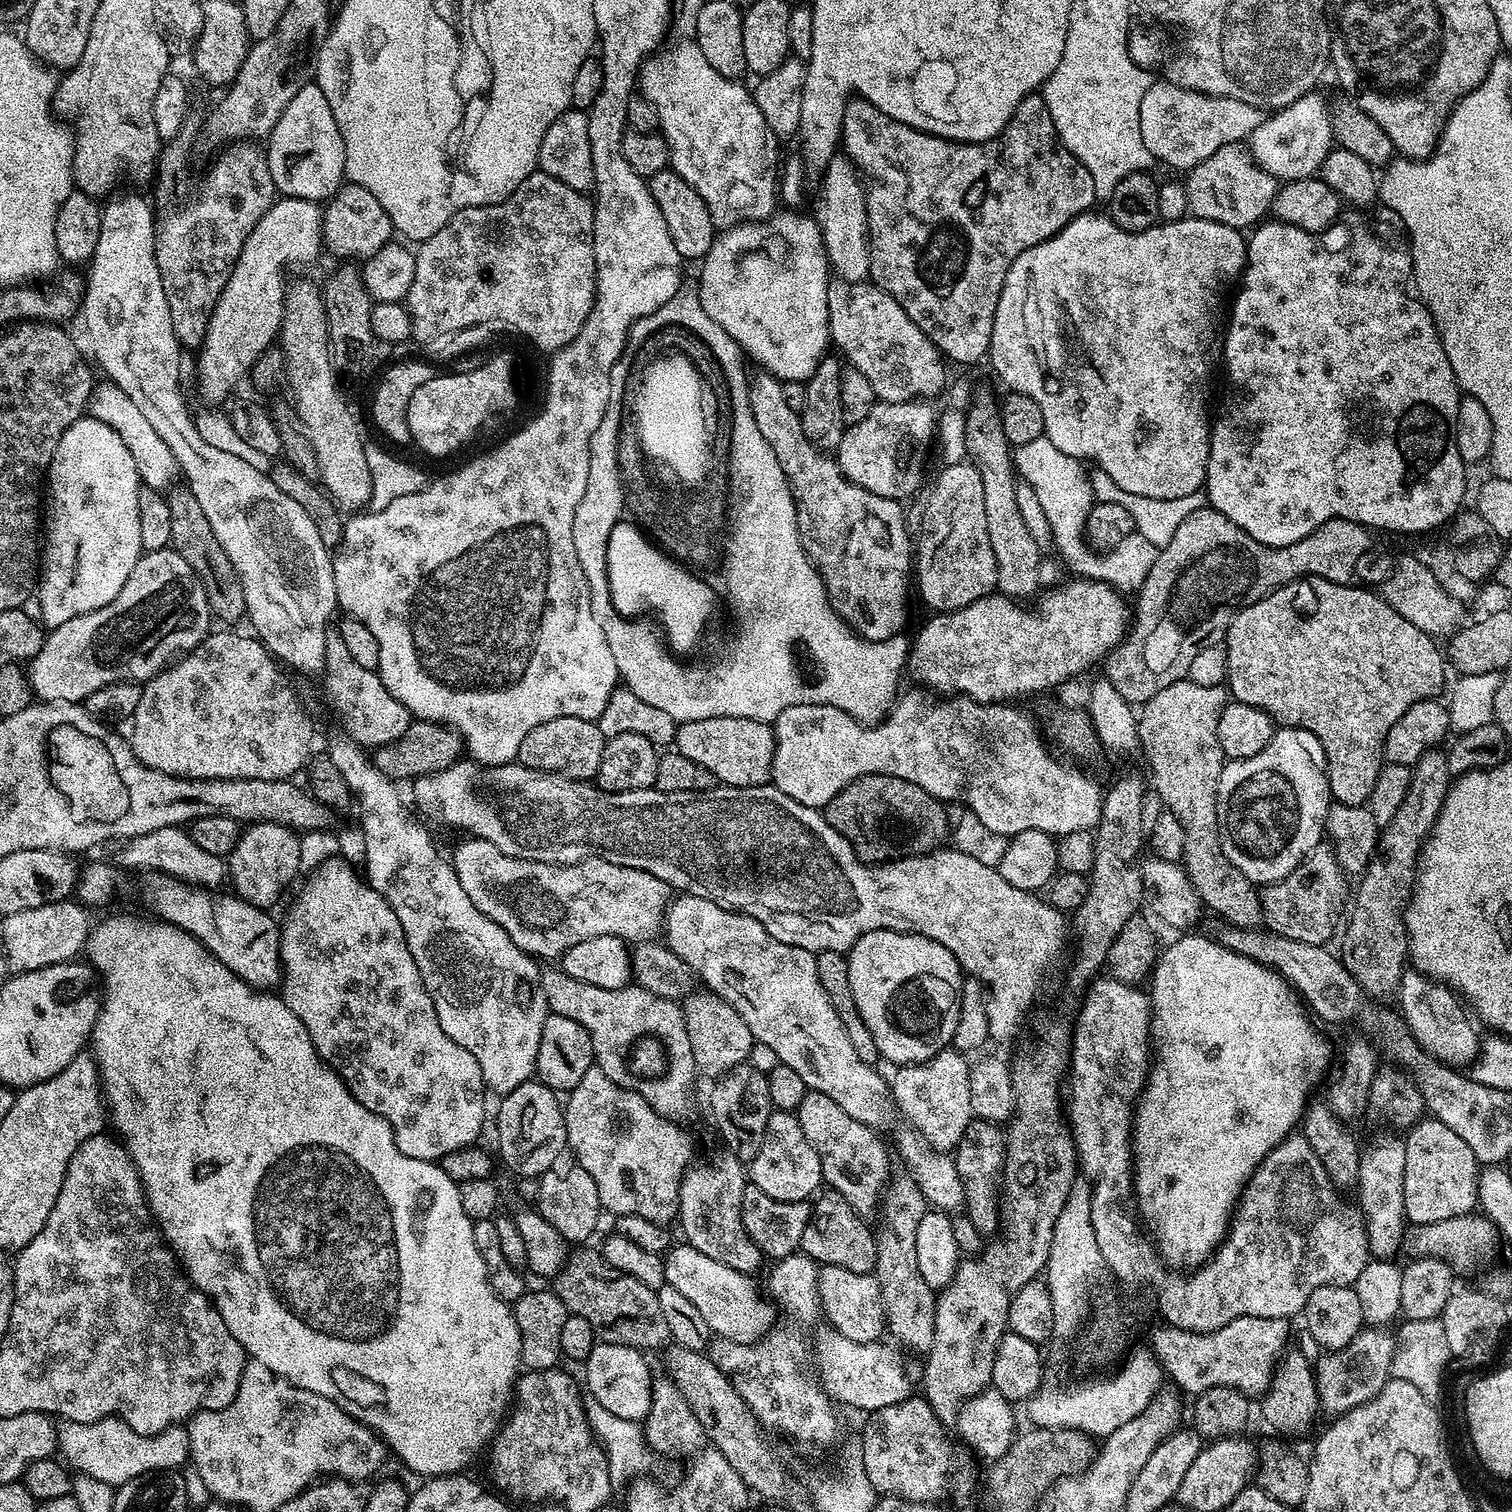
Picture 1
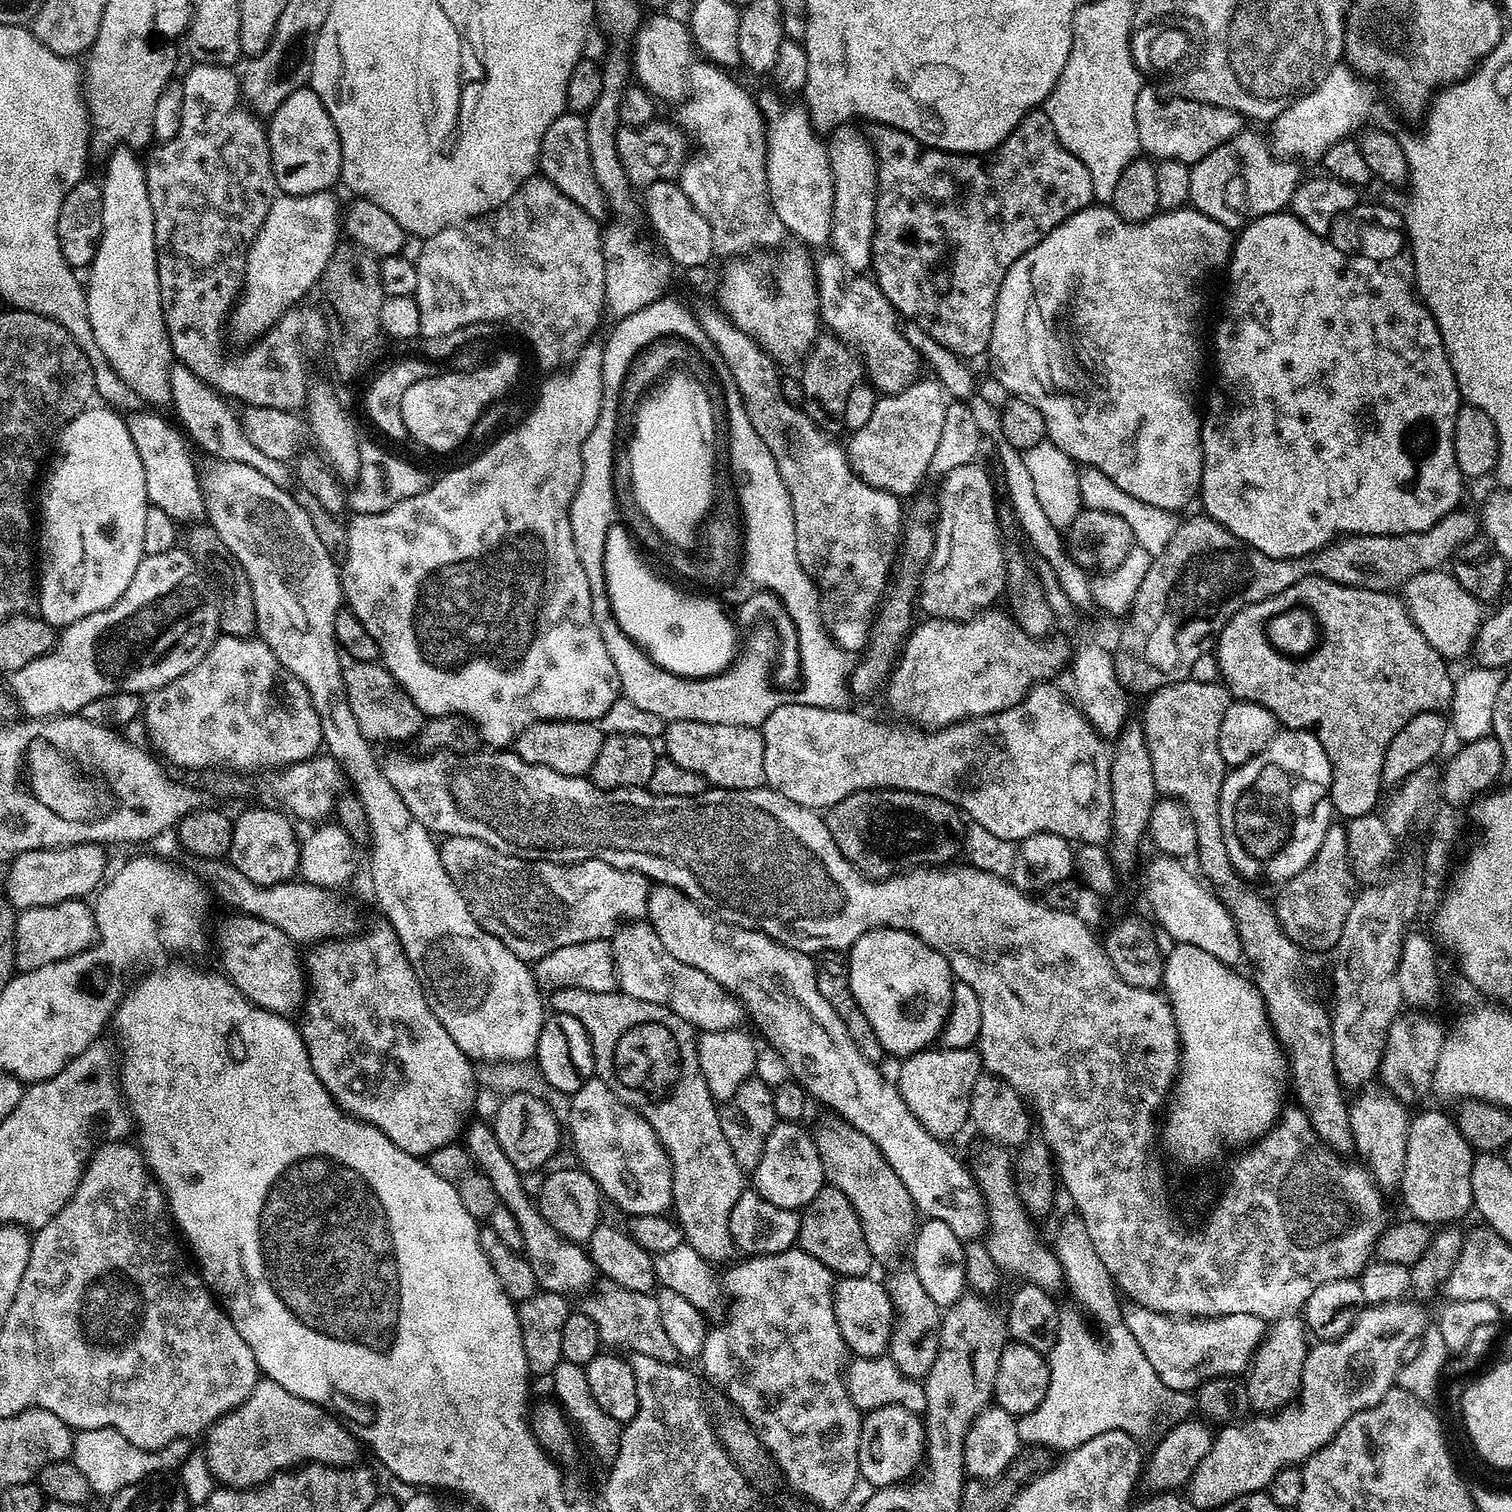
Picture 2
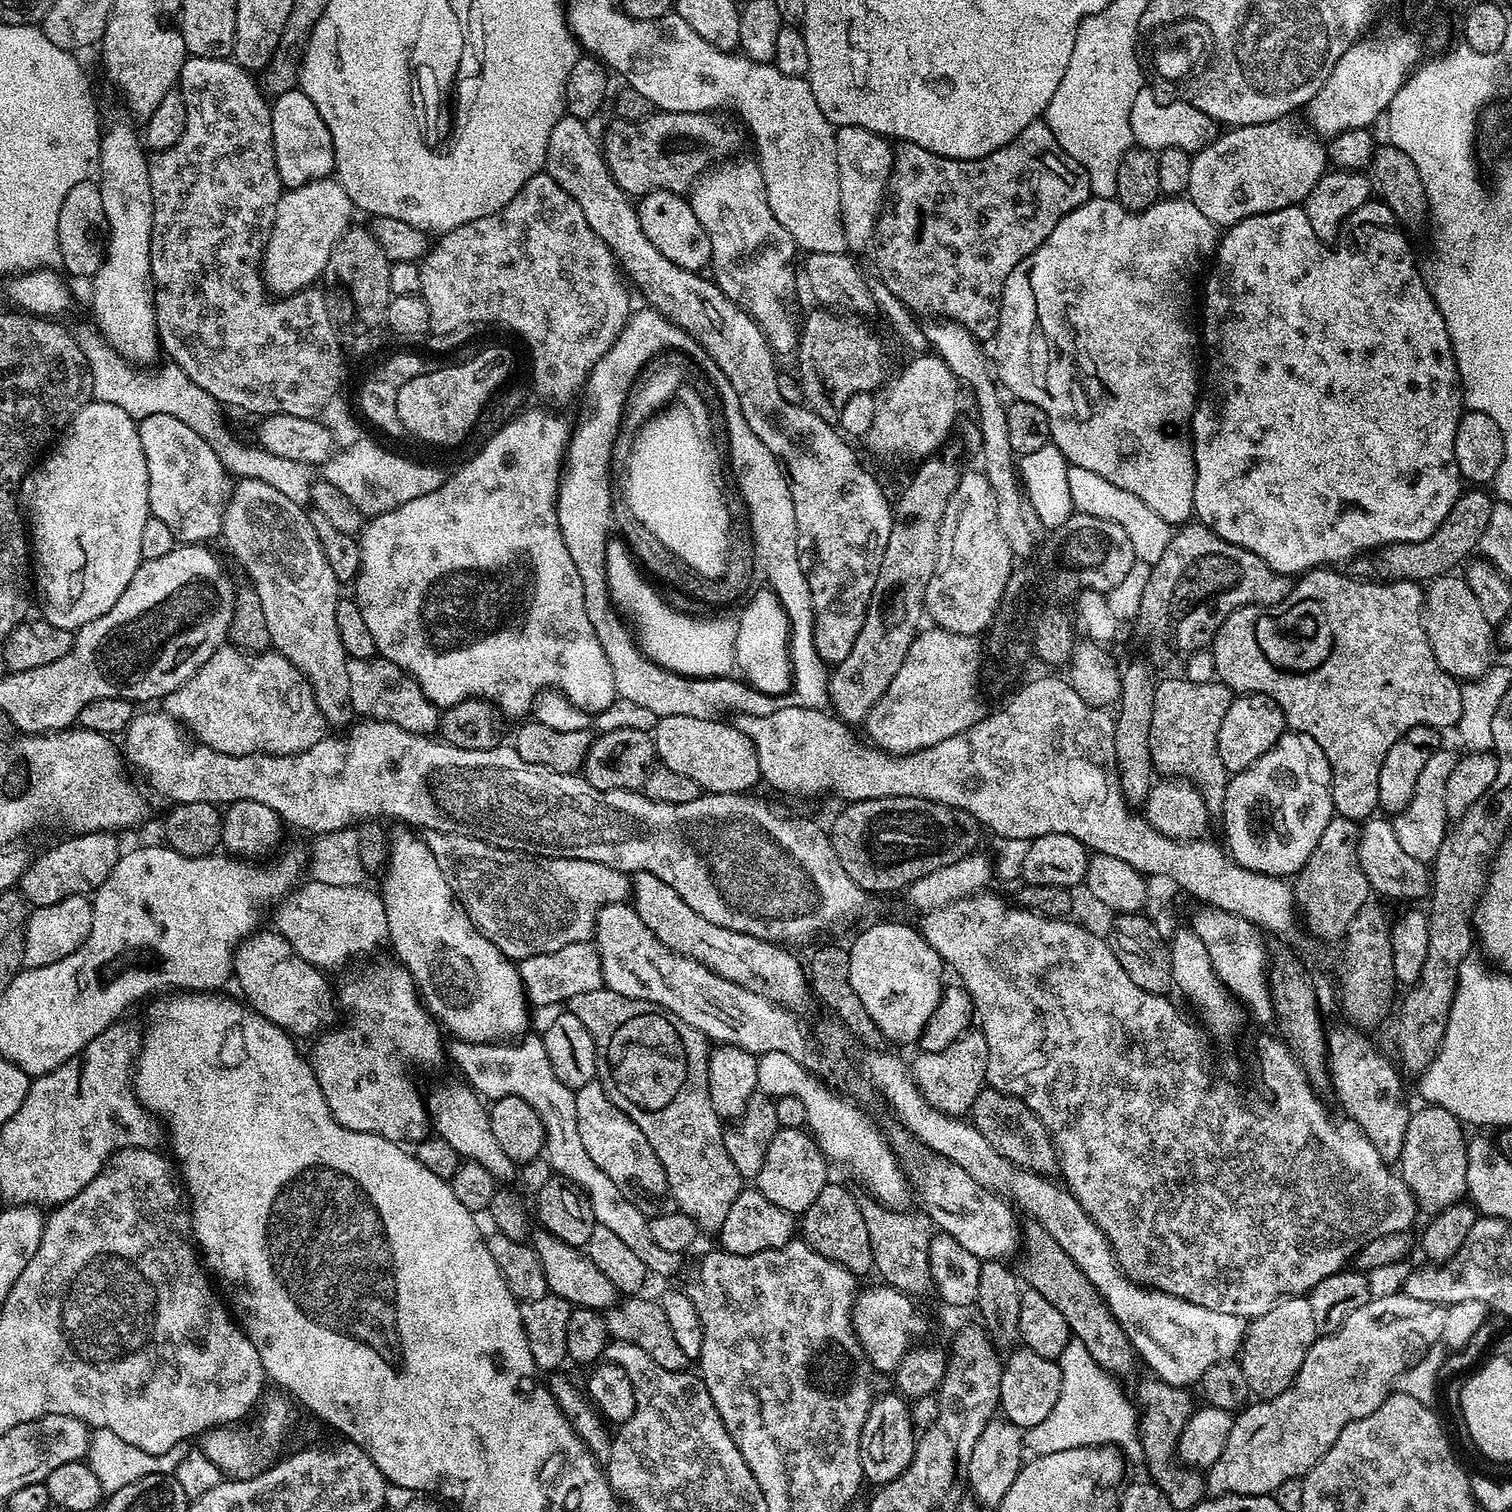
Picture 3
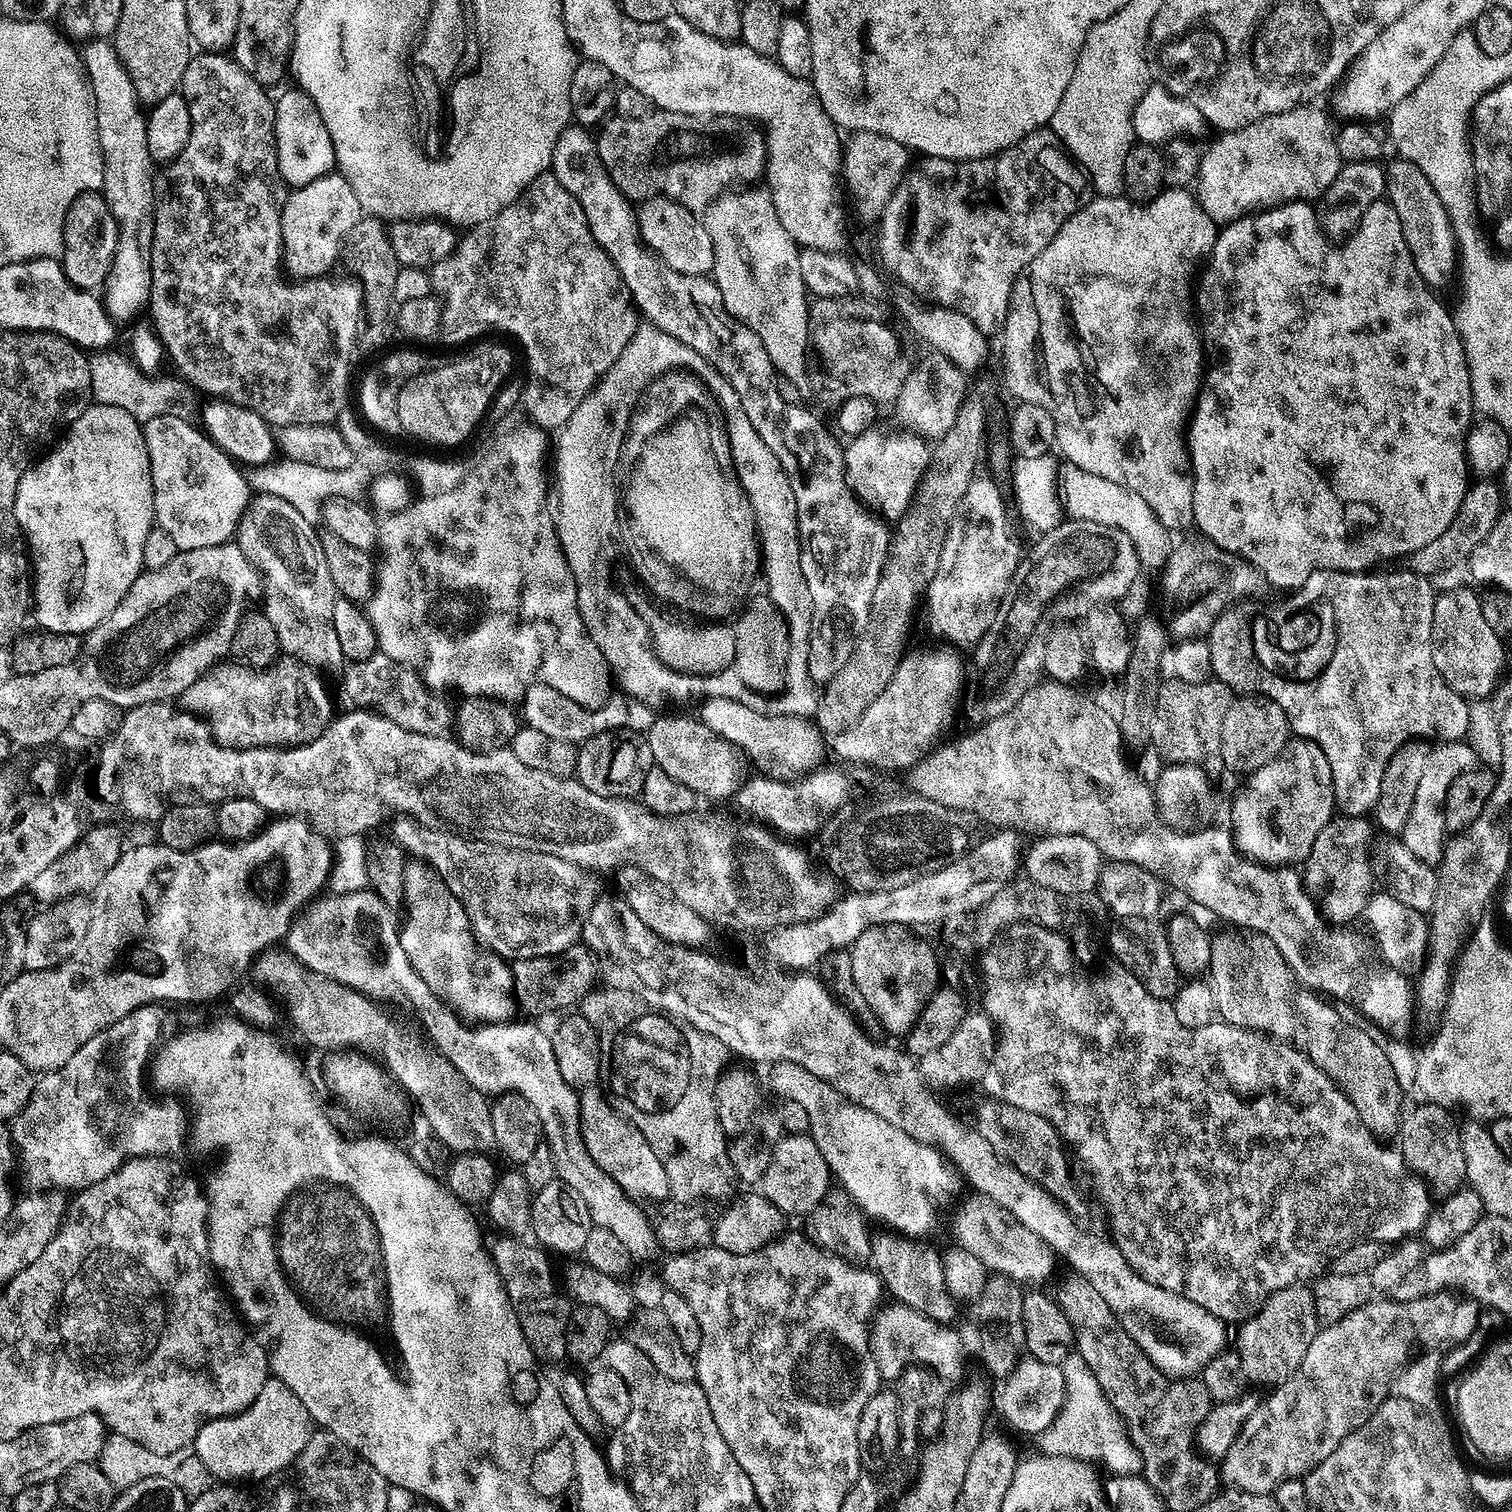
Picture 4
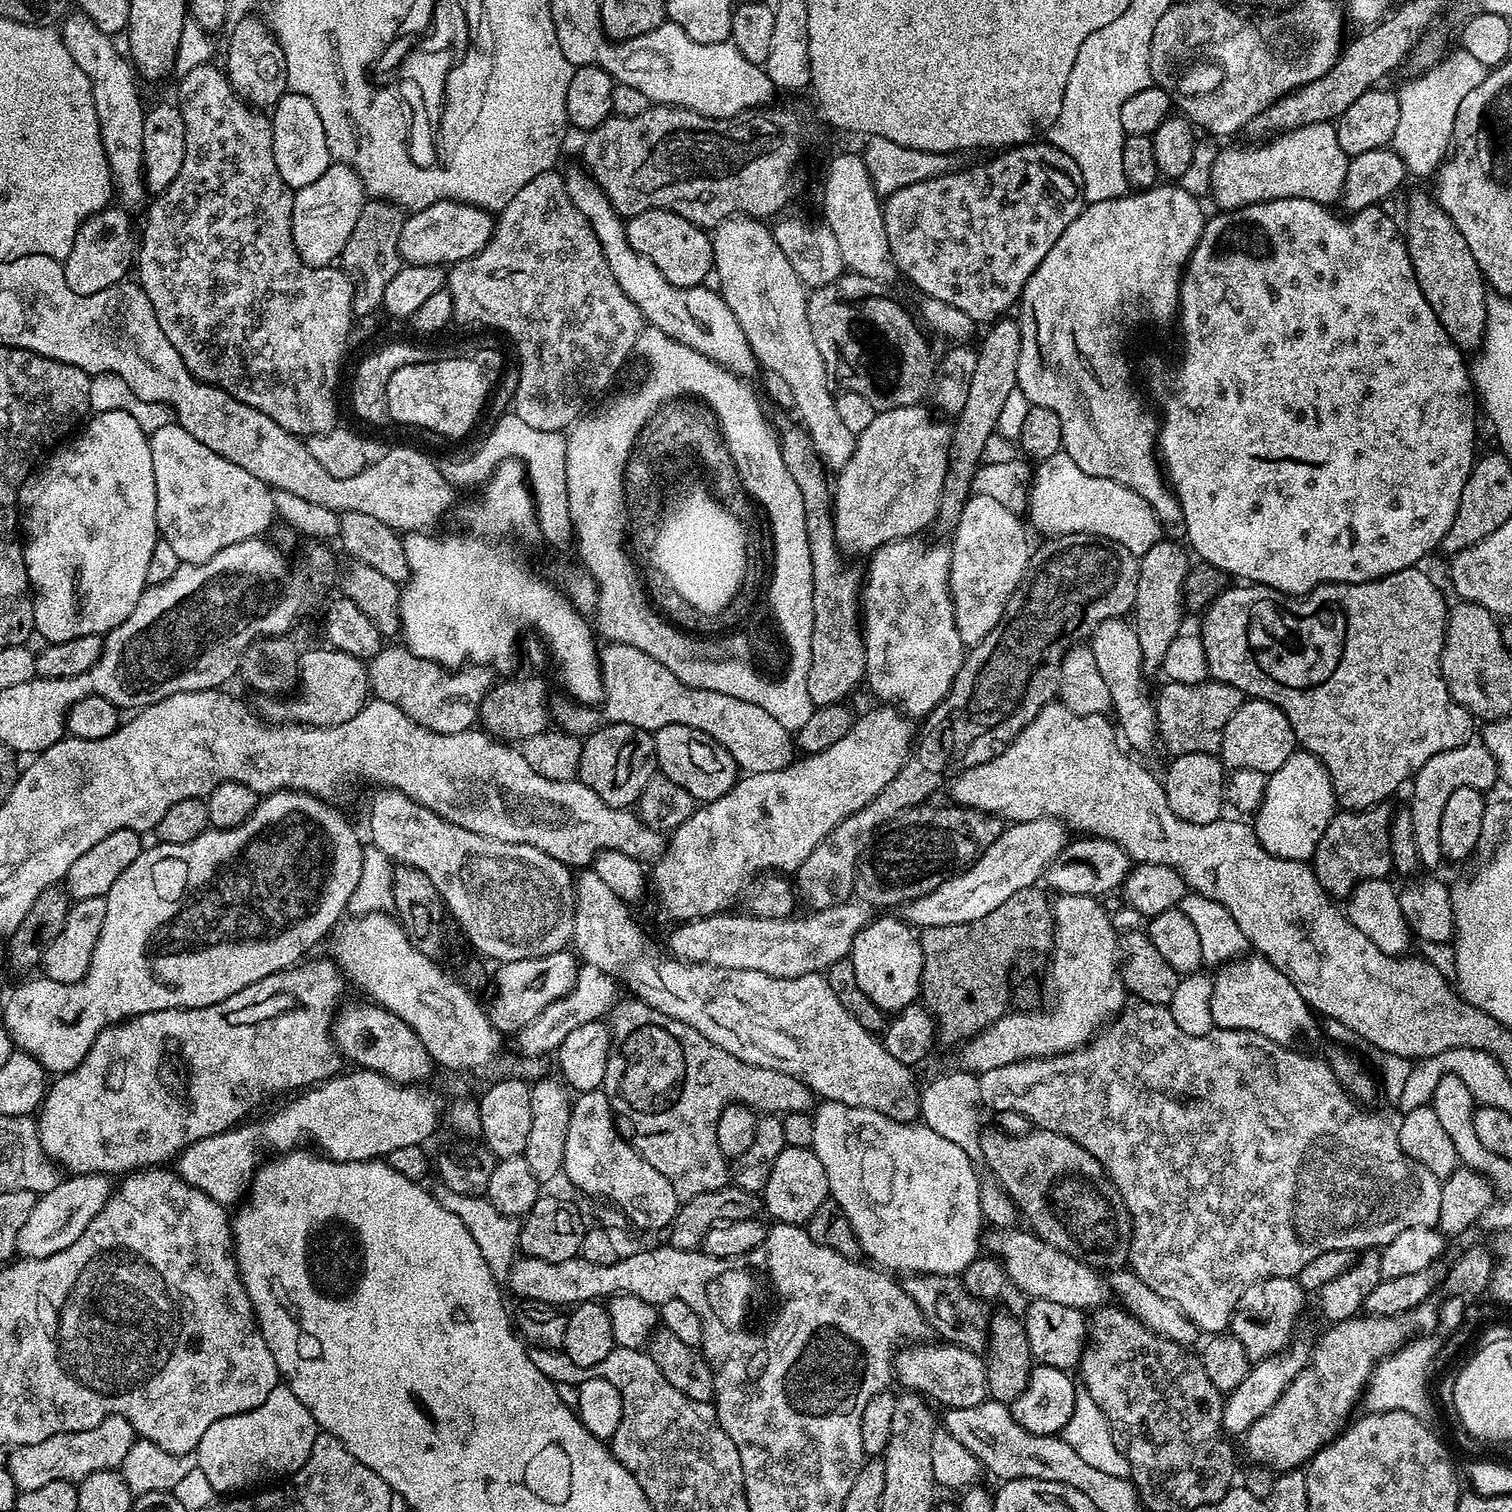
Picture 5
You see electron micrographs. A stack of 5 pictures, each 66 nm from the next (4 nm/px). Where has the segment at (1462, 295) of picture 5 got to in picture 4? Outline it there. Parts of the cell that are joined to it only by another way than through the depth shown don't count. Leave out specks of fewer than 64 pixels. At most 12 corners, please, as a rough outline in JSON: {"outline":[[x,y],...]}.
{"outline":[[1387,161],[1418,274],[1433,289],[1458,272],[1456,231],[1426,174]]}

